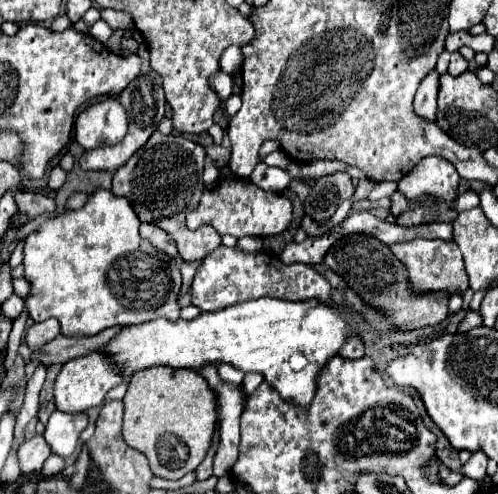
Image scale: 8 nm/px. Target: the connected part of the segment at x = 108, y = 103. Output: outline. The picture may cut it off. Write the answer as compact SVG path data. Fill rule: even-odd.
M104 99L88 105L74 123L74 139L78 145L88 149L98 149L104 145L118 143L128 129L126 111L114 99Z

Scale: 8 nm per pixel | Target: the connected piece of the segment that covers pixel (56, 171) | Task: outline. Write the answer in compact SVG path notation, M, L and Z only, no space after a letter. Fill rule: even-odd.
M59 165L54 167L50 172L48 186L52 190L58 190L67 180L67 172Z

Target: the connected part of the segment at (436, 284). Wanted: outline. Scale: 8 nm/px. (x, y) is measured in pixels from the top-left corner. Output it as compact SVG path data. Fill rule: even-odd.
M414 239L410 243L402 243L402 245L392 245L394 255L406 265L408 273L410 273L410 281L414 285L416 291L442 291L446 289L448 293L454 291L466 291L468 289L468 275L464 271L464 261L460 257L460 249L456 245L456 241L426 241L426 239Z

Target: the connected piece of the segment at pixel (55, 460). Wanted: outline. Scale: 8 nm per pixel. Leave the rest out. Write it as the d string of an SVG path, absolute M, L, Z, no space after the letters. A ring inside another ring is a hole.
M50 455L50 457L46 459L40 475L42 475L42 477L52 477L52 475L56 475L58 471L62 471L62 465L64 465L64 459L62 459L62 457Z

